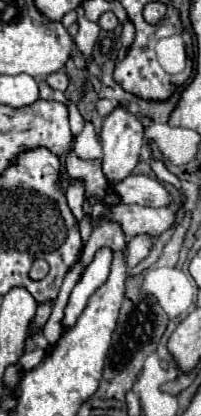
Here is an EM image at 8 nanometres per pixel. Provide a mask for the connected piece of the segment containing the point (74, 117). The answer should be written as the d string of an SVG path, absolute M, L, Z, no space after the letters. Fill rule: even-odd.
M69 101L67 107L69 107L69 125L71 125L71 133L73 133L73 137L77 137L77 135L81 133L81 129L83 129L85 121L83 121L83 117L81 117L81 113L79 113L79 109L77 109L75 103Z

